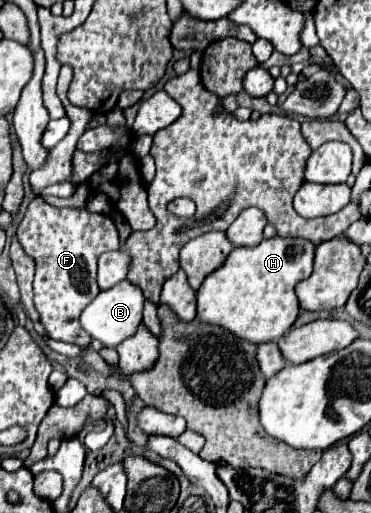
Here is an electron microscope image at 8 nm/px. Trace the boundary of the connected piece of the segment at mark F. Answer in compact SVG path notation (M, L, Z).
M36 197L26 209L16 237L24 253L36 263L34 305L40 313L40 323L52 339L86 347L92 337L80 327L78 319L82 309L100 293L96 283L96 261L100 253L116 251L120 247L112 219L108 215L90 213L84 207L58 209Z

